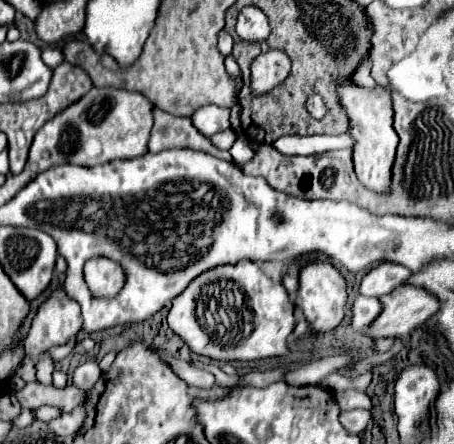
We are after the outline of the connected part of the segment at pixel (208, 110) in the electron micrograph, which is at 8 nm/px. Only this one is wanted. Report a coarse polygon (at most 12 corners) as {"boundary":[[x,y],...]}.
{"boundary":[[205,105],[191,121],[205,137],[231,127],[229,109]]}

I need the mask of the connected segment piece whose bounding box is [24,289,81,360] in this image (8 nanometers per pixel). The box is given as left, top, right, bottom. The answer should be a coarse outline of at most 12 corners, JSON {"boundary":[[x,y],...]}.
{"boundary":[[63,289],[39,307],[26,355],[65,345],[81,331],[81,309]]}

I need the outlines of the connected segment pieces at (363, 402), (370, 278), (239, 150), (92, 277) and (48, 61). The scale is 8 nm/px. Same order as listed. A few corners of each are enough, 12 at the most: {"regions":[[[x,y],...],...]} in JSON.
{"regions":[[[337,393],[341,409],[373,409],[365,393]],[[383,261],[359,281],[359,295],[381,297],[411,271]],[[239,135],[229,149],[237,165],[253,159],[253,149]],[[91,259],[85,279],[93,296],[111,298],[125,273],[109,259]],[[53,47],[43,51],[43,61],[57,67],[63,61],[61,49]]]}

